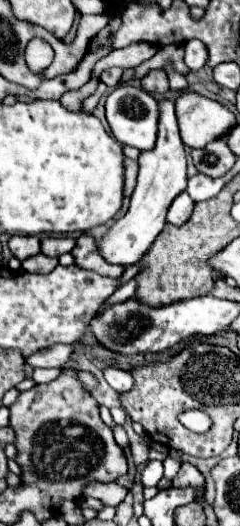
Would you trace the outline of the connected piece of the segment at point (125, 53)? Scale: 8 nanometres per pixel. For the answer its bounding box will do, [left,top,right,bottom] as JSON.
[94,43,156,77]

